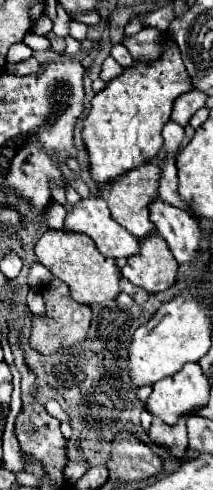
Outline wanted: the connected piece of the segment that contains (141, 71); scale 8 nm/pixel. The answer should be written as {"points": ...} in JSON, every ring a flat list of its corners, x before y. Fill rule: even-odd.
{"points":[[167,35,161,47,163,47,163,53,159,59,155,59,153,63,135,61,133,67,123,69,123,73,119,77,115,77,113,81,109,81,107,87,101,93,97,93,91,101,91,111,83,121,83,141,89,151,89,159,91,159,91,177,97,181,97,185,103,185,103,183,111,181,113,177,153,159,159,153,159,149,163,147,161,129,169,121,173,101,179,95,193,91,193,81,187,75,187,69,183,65,177,43]]}

